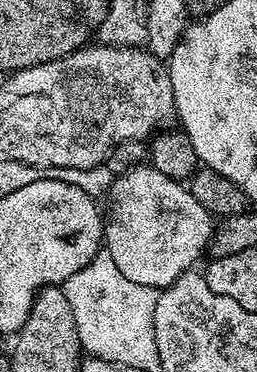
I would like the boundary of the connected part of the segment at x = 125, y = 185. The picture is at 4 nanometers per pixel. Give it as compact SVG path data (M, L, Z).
M140 165L118 176L109 190L110 197L111 204L105 207L102 242L117 269L121 269L129 281L156 289L165 288L177 281L177 277L192 270L195 262L210 248L216 229L211 212L201 205L201 201L197 201L197 197L193 197L191 190L180 180L170 179L152 165Z

